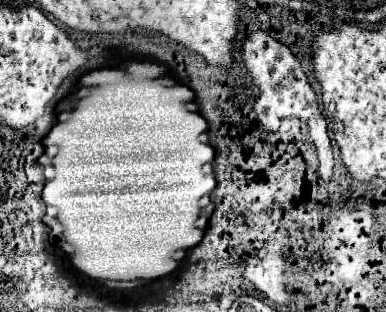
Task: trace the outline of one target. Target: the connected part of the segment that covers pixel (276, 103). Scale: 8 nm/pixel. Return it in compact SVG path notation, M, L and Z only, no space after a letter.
M251 31L243 43L241 43L241 57L243 63L247 67L247 73L251 77L251 81L255 81L255 105L253 111L257 113L259 121L269 129L269 131L277 131L281 119L285 117L299 117L303 121L311 123L311 131L313 135L317 133L317 153L319 153L319 175L329 181L331 173L333 173L333 151L331 151L331 139L327 135L327 121L319 111L319 103L317 103L317 95L313 91L313 87L307 81L307 73L303 71L299 59L295 57L295 53L281 43L279 39L271 37L267 31Z

